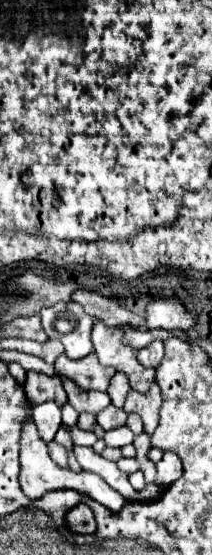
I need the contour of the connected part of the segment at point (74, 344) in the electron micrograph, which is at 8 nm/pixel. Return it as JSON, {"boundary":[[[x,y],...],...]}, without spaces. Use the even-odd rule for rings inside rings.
{"boundary":[[[78,307],[76,309],[76,315],[74,315],[74,329],[70,331],[70,333],[66,333],[66,335],[62,335],[62,333],[58,333],[58,331],[54,331],[54,319],[48,319],[48,317],[44,317],[46,319],[46,323],[52,323],[52,337],[56,337],[62,345],[64,345],[64,349],[66,349],[66,355],[70,357],[70,359],[82,359],[86,353],[90,353],[92,351],[92,341],[90,341],[90,331],[92,331],[92,323],[94,323],[94,319],[88,315],[88,313],[84,313],[82,311],[82,307]]]}

